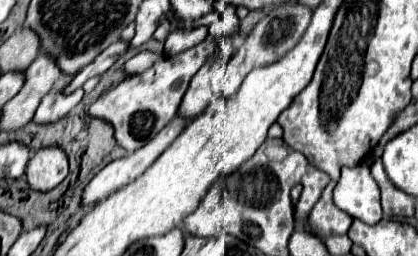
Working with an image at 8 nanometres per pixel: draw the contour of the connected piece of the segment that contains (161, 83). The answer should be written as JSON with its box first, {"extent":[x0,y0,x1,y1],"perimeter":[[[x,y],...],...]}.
{"extent":[90,39,214,153],"perimeter":[[[206,39],[174,57],[158,59],[146,71],[126,77],[114,89],[110,89],[102,97],[98,97],[90,105],[90,115],[112,123],[112,127],[116,129],[118,145],[124,147],[128,153],[140,149],[142,145],[146,145],[146,141],[150,137],[154,137],[158,131],[162,131],[170,123],[170,119],[178,113],[180,101],[188,89],[190,79],[202,67],[202,61],[206,61],[206,57],[210,57],[210,53],[214,53],[214,41]]]}

